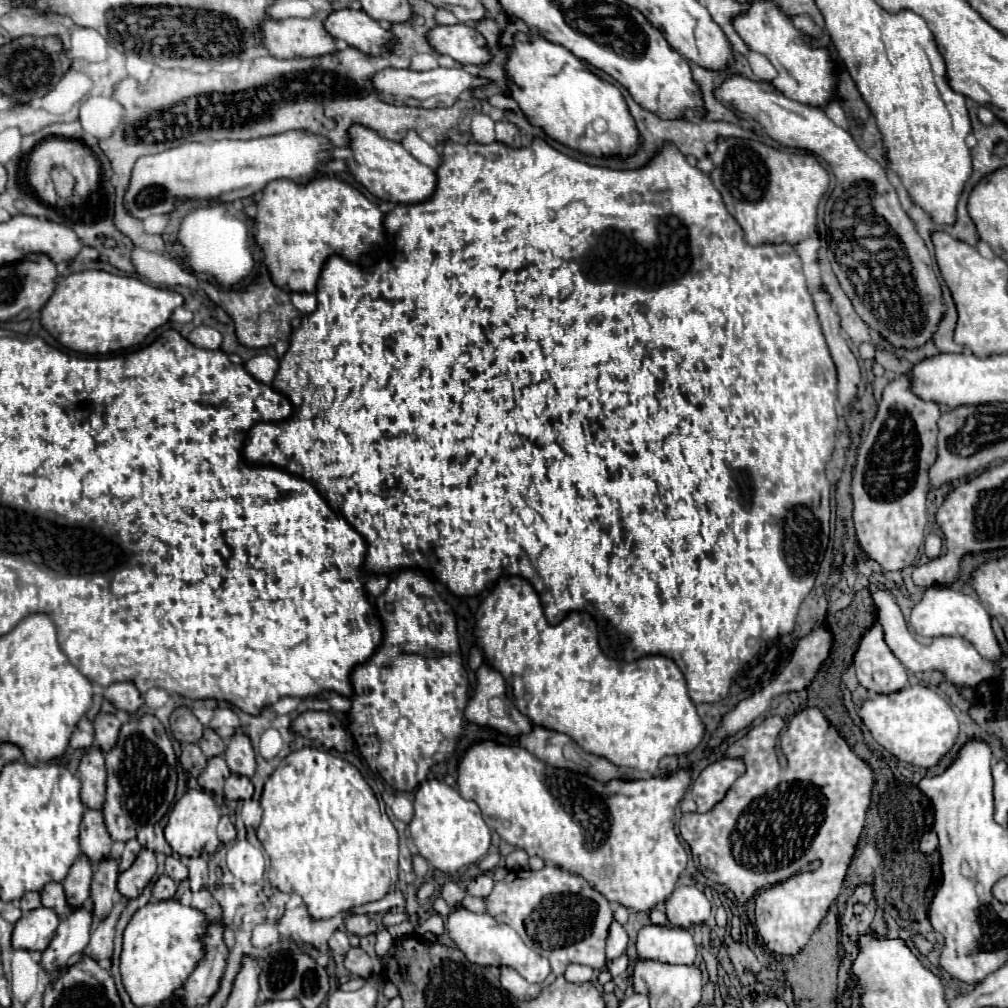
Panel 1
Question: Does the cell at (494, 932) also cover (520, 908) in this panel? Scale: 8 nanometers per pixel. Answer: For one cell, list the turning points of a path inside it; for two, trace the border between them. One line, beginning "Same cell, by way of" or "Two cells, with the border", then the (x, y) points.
Two cells, with the border (485, 912), (492, 915), (494, 919), (497, 919), (498, 923), (512, 927), (530, 949), (537, 951), (546, 959)

